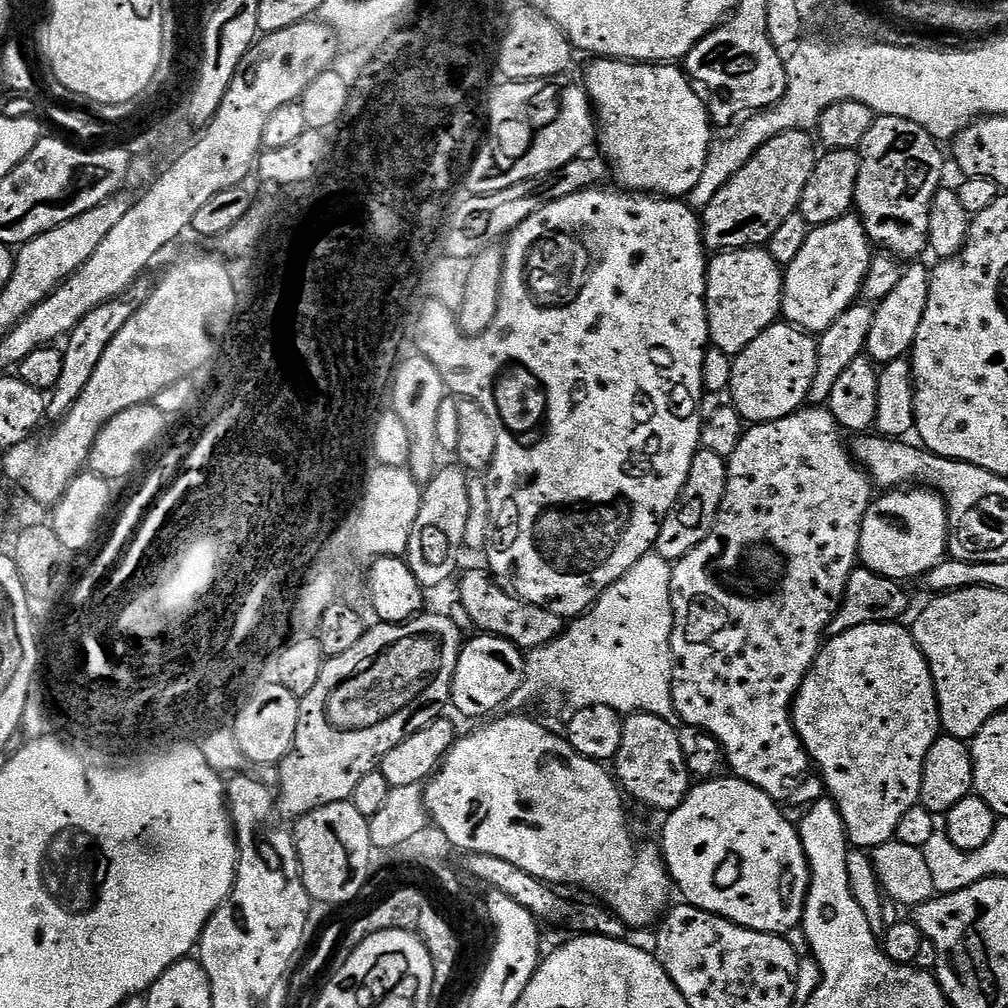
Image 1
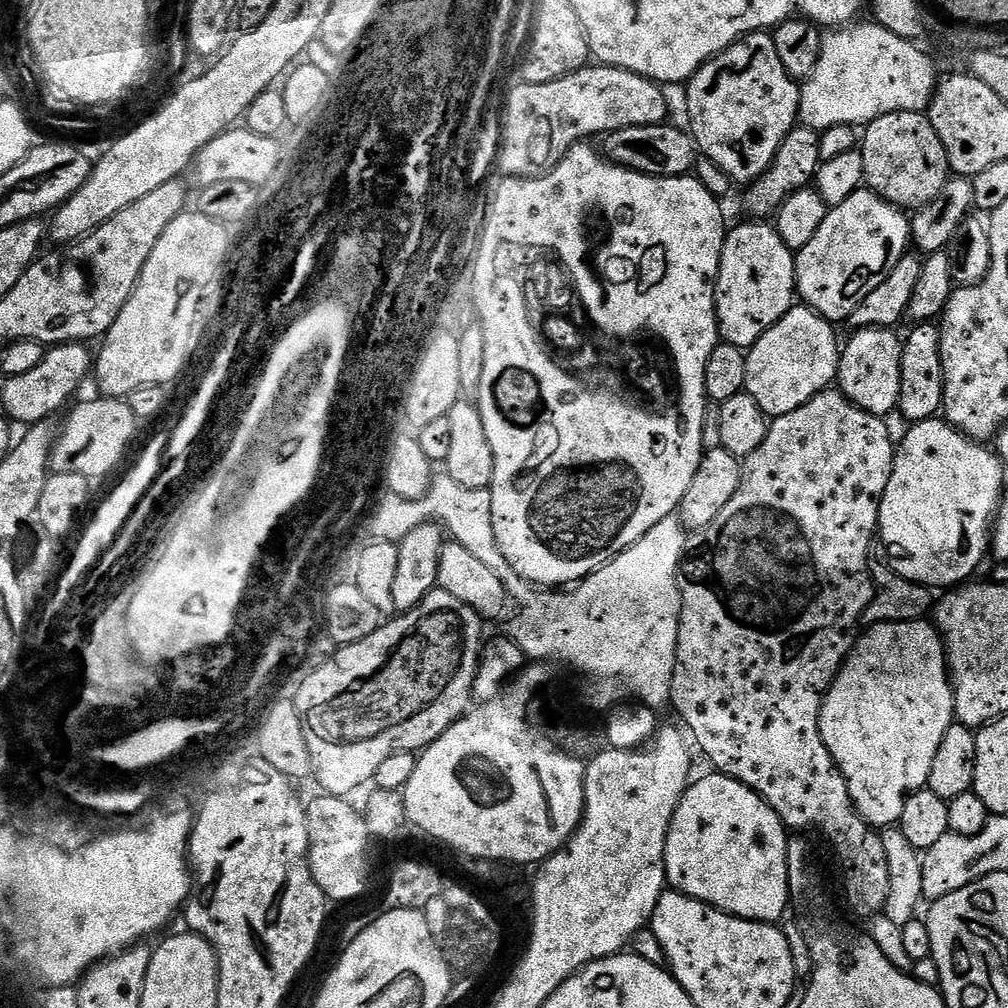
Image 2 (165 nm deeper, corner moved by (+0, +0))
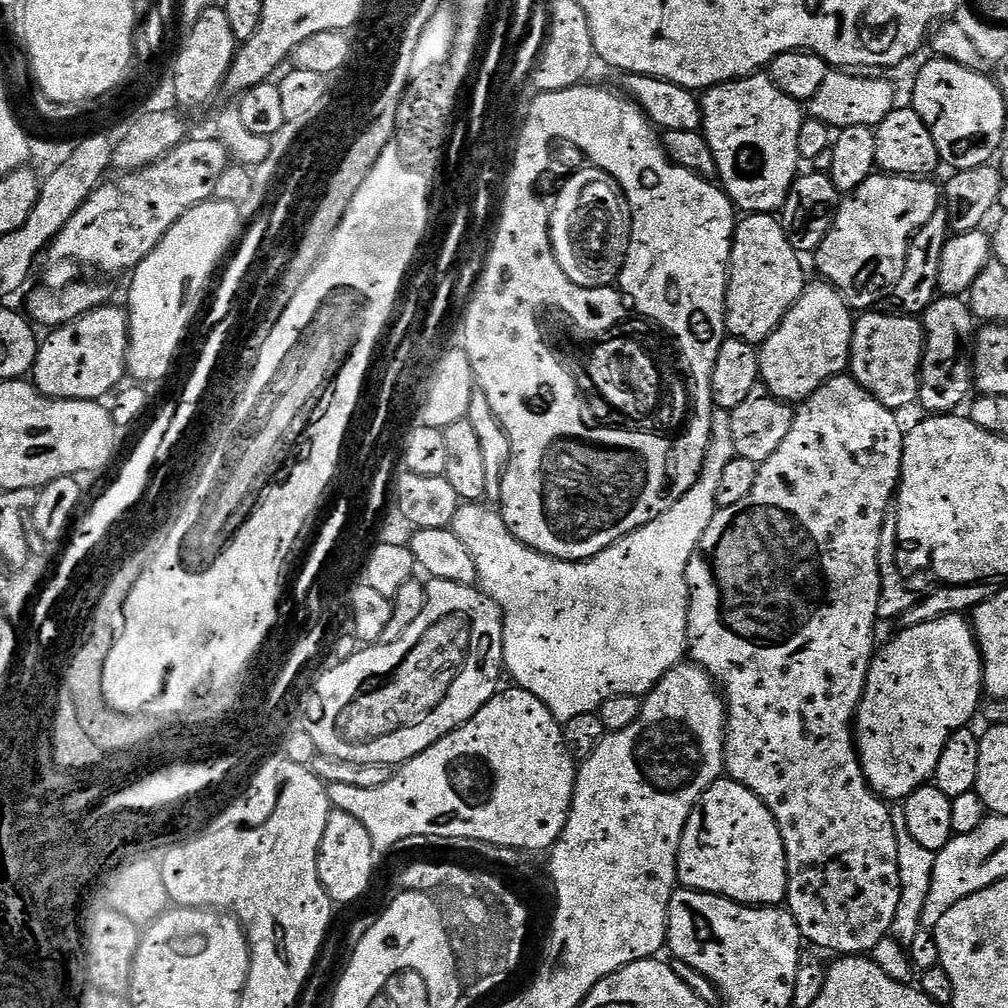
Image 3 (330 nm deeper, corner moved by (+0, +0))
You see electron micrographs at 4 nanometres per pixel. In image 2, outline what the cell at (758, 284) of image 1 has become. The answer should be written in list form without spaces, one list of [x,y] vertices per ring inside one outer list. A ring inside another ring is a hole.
[[[768,222],[740,224],[724,237],[720,259],[720,273],[716,279],[716,325],[720,327],[720,340],[745,350],[754,346],[770,326],[774,326],[794,307],[797,299],[796,258],[793,249],[787,248],[775,227]]]

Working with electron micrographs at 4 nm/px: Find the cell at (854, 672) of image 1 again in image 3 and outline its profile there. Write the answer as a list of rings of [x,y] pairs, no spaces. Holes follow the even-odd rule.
[[[963,615],[943,616],[934,618],[930,622],[921,624],[910,624],[901,627],[901,632],[889,642],[888,645],[881,647],[873,655],[872,665],[868,667],[868,677],[864,687],[864,696],[860,700],[860,705],[856,711],[854,721],[854,735],[856,738],[856,751],[860,754],[860,765],[864,771],[864,777],[868,779],[868,785],[872,787],[873,792],[885,801],[903,802],[907,800],[908,795],[916,788],[929,783],[935,777],[938,758],[942,758],[942,750],[950,738],[952,732],[957,732],[959,728],[967,728],[973,722],[972,715],[980,708],[980,696],[985,695],[984,691],[984,659],[980,656],[980,647],[976,644],[976,634],[972,630],[972,625]]]

